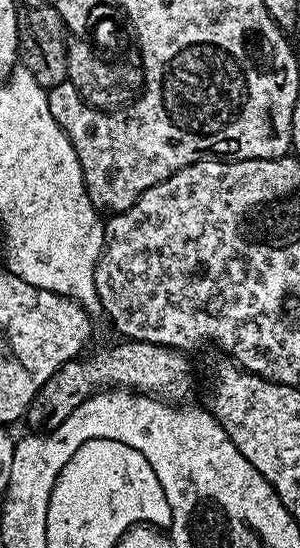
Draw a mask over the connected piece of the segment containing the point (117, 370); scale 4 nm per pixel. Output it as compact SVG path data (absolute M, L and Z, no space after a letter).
M122 339L120 343L95 353L90 360L78 358L62 364L51 378L47 378L47 382L43 382L39 394L35 394L23 417L24 423L29 423L33 427L30 429L37 434L53 432L63 426L63 422L67 422L67 418L71 418L71 414L75 414L75 410L79 410L90 396L106 389L132 390L174 406L188 401L185 399L193 392L193 364L185 357L188 355L184 351L142 340Z

